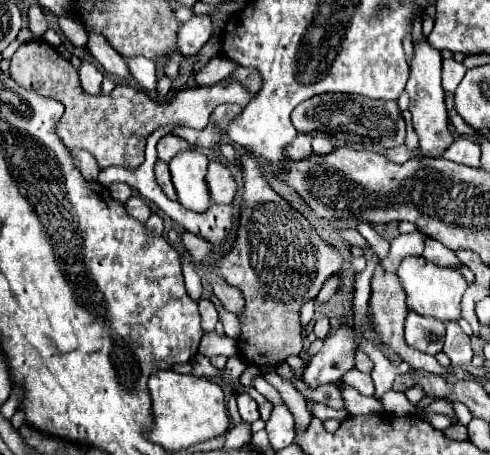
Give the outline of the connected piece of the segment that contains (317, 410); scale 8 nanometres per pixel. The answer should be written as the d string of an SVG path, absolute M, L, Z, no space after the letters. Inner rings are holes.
M307 400L307 409L311 413L311 415L318 417L321 421L325 421L330 418L335 418L336 411L345 411L345 410L334 410L318 402L311 404L311 402L308 400Z

